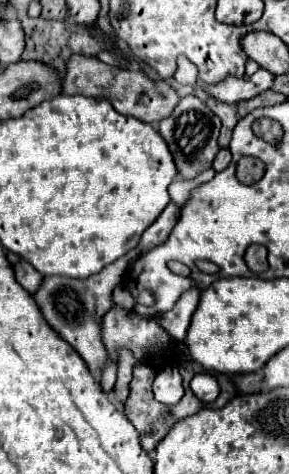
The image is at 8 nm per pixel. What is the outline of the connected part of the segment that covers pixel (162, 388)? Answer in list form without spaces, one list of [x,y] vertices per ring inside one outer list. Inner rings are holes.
[[[165,365],[159,369],[153,381],[155,399],[165,405],[175,405],[183,397],[183,381],[179,375],[177,365]]]

